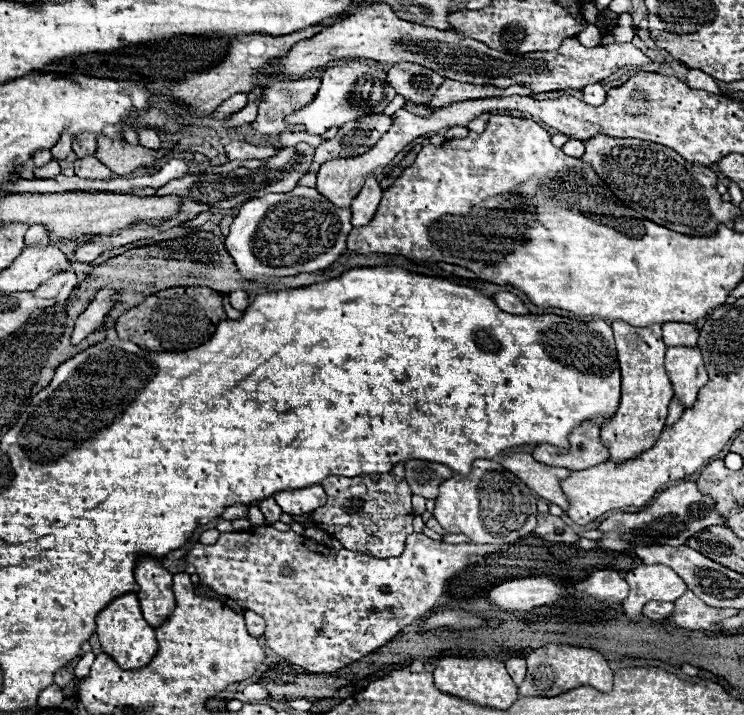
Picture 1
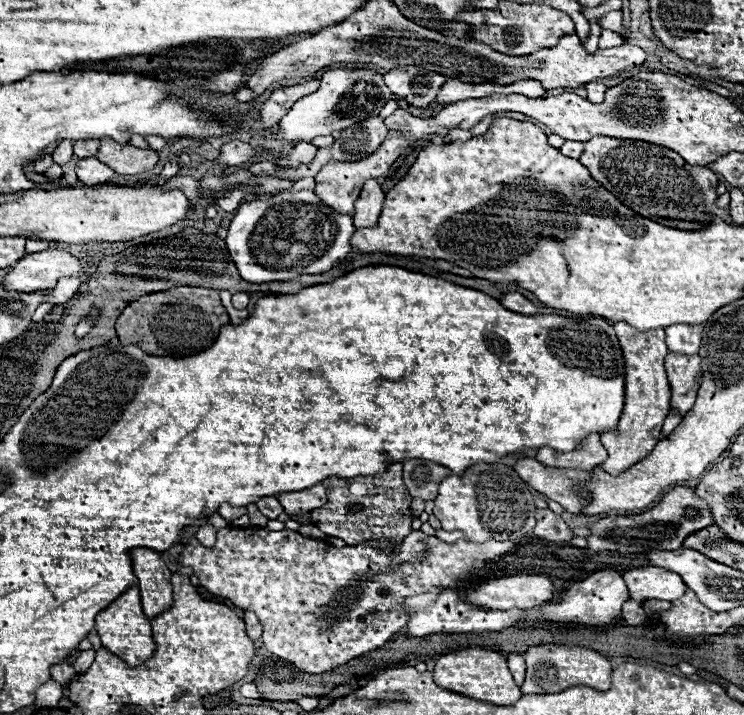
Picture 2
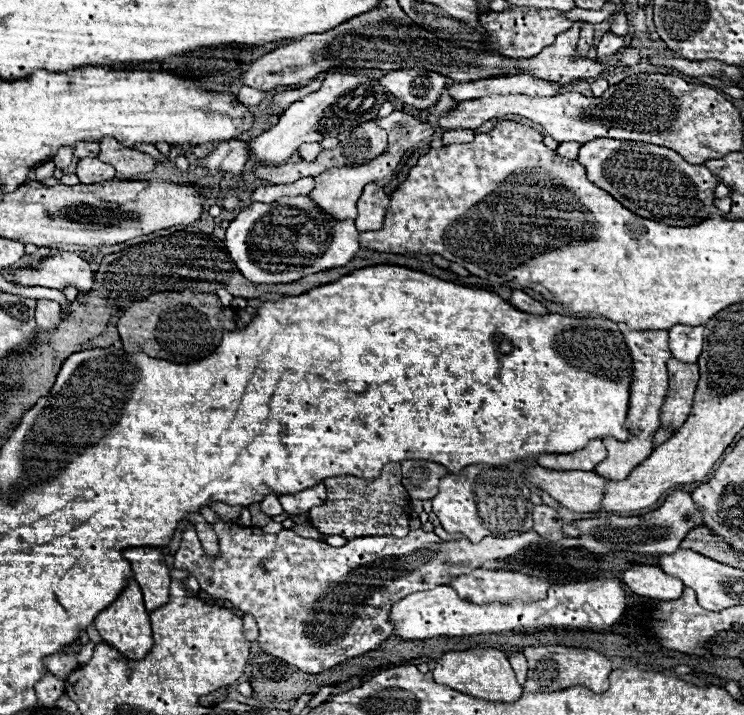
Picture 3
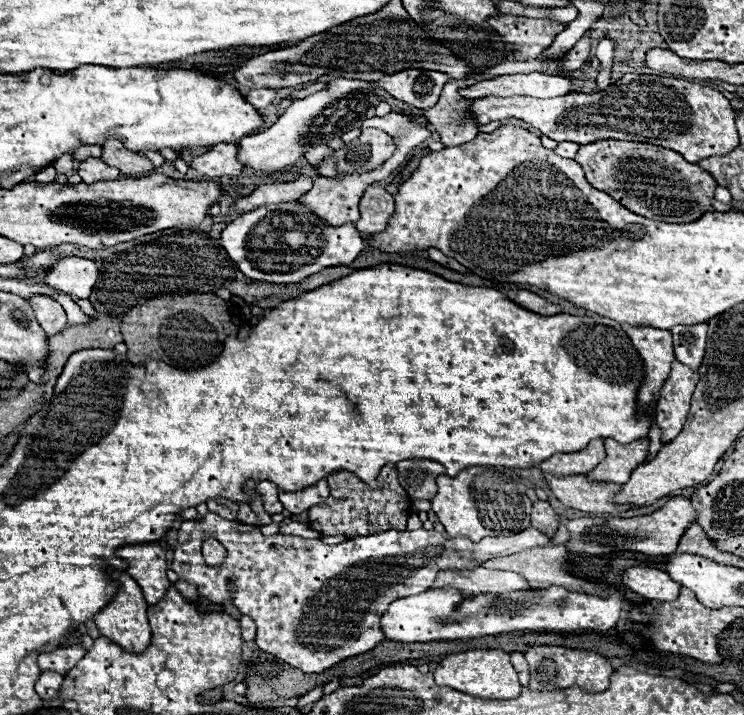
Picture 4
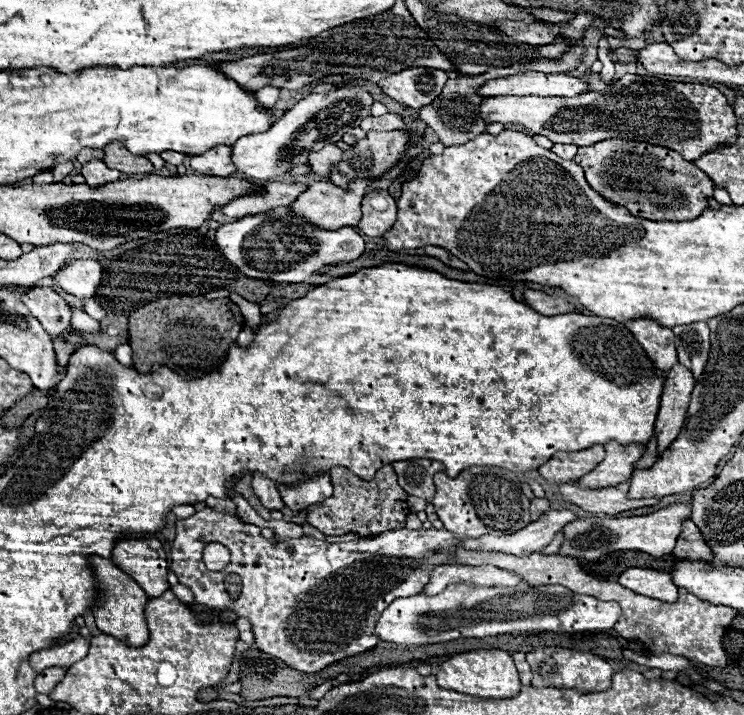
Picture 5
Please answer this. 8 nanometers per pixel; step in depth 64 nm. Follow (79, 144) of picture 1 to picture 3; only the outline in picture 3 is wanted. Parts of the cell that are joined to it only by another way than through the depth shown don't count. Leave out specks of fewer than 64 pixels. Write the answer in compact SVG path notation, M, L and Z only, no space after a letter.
M78 142L74 146L74 156L76 158L96 158L98 152L100 152L98 142Z

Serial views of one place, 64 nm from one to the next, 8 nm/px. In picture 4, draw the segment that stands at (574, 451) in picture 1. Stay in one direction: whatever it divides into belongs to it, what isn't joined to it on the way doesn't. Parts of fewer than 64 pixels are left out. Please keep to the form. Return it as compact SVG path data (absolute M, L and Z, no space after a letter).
M590 442L586 450L580 450L578 454L554 454L548 460L540 464L542 472L558 474L558 476L572 476L572 474L588 474L592 468L596 468L604 460L604 444Z

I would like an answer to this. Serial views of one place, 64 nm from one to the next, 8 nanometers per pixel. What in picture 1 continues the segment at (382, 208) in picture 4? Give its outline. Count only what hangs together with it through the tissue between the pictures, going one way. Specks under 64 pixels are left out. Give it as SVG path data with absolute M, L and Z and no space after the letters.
M368 178L360 194L352 200L352 224L354 226L364 226L372 220L374 212L378 210L382 198L382 188L376 178Z

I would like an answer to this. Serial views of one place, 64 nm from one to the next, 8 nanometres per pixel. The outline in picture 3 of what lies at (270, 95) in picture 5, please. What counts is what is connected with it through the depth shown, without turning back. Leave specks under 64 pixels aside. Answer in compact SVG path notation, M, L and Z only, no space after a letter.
M242 86L240 92L238 92L238 100L240 100L242 104L246 104L246 106L256 106L256 104L260 104L260 102L264 100L264 96L266 96L266 92L258 92L258 90L248 88L248 86Z

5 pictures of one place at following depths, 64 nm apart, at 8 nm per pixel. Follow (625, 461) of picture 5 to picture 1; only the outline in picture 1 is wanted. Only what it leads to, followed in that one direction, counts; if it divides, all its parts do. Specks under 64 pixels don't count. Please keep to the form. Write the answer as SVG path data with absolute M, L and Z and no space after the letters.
M612 322L618 364L622 374L622 394L618 410L602 424L602 442L610 448L612 462L624 462L648 450L664 428L668 404L674 396L672 384L664 370L666 344L662 342L662 328L658 324L646 328L632 328L626 322Z

